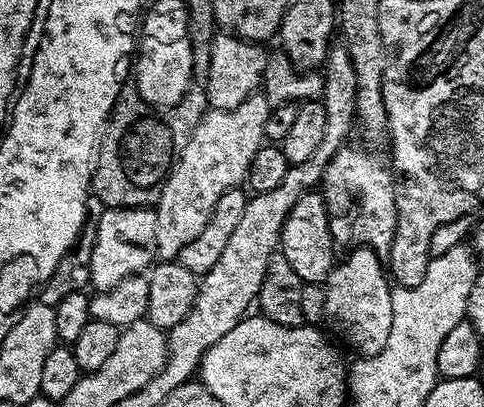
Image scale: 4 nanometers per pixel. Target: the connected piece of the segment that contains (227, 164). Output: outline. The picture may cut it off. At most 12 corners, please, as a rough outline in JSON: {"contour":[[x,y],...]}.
{"contour":[[267,98],[206,111],[165,177],[155,246],[176,261],[266,143]]}

